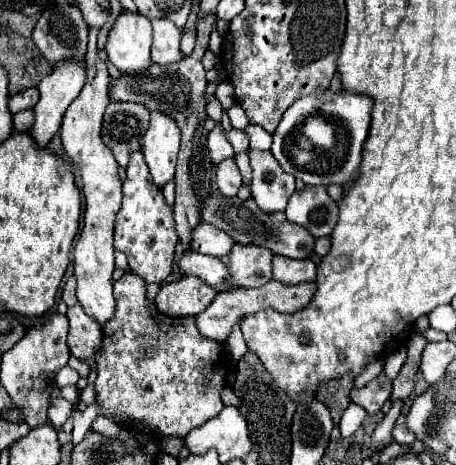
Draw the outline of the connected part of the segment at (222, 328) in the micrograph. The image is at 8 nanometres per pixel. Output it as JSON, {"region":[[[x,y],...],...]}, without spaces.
{"region":[[[271,279],[269,283],[265,283],[263,287],[257,289],[235,289],[235,291],[227,291],[227,293],[219,293],[215,297],[215,301],[211,303],[211,307],[207,307],[207,311],[203,311],[201,315],[195,315],[197,321],[197,329],[205,339],[227,339],[231,333],[231,327],[245,315],[263,311],[265,307],[273,307],[275,311],[281,313],[297,313],[301,309],[307,307],[307,303],[311,303],[313,295],[317,291],[317,283],[301,283],[297,287],[287,287],[275,279]]]}

